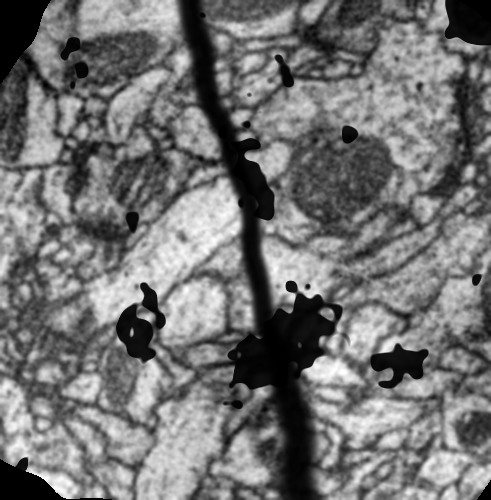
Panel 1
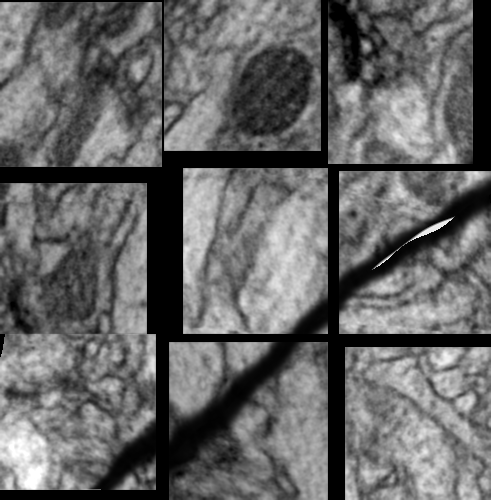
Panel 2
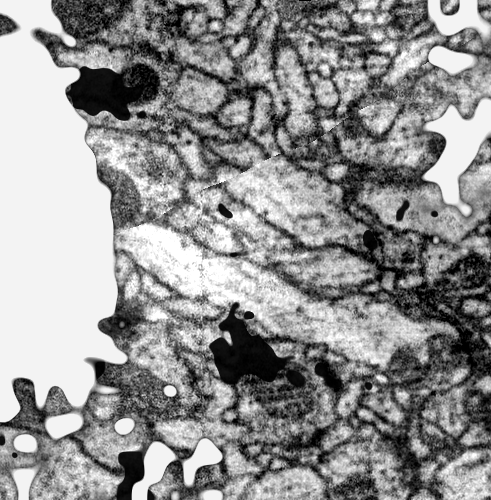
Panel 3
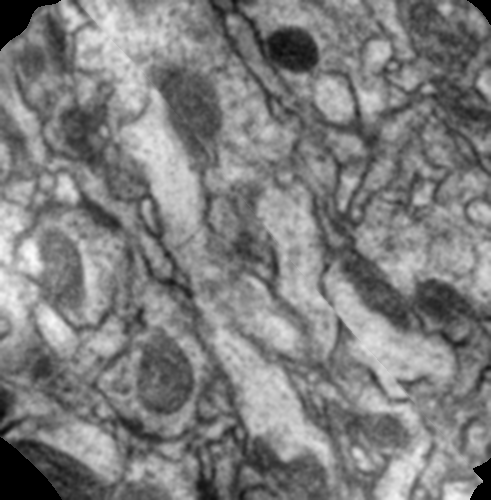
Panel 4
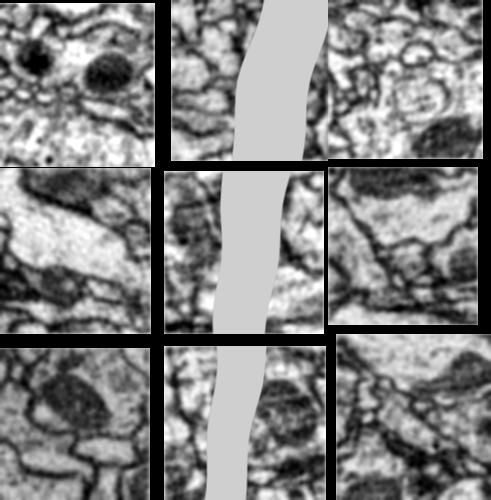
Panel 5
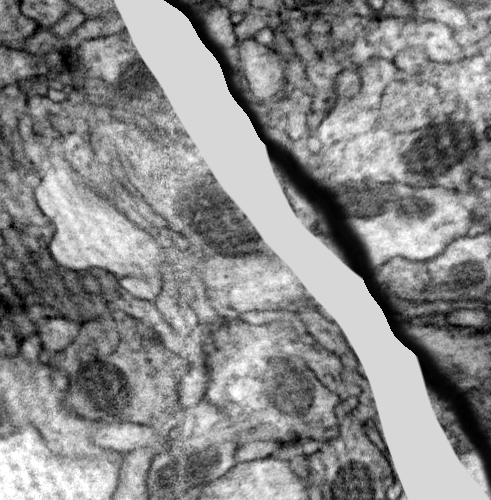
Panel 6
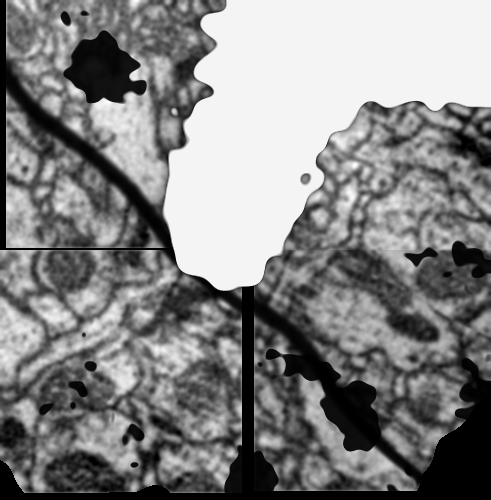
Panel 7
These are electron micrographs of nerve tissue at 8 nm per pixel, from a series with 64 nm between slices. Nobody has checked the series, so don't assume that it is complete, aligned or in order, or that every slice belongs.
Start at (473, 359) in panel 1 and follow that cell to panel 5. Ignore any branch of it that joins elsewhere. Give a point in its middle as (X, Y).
(182, 12)

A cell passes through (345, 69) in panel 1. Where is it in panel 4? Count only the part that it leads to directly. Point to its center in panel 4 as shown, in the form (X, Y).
(86, 91)

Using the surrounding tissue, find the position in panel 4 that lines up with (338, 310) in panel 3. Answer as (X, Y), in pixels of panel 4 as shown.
(259, 362)

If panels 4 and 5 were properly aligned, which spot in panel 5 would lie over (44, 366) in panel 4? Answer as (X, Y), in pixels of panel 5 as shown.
(137, 486)

